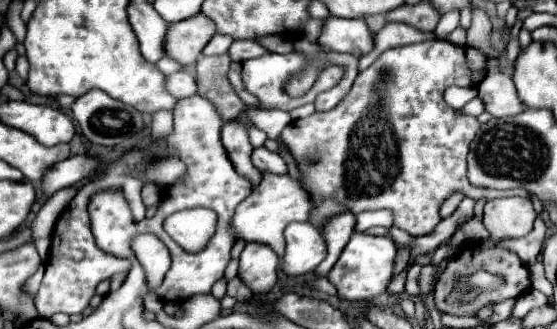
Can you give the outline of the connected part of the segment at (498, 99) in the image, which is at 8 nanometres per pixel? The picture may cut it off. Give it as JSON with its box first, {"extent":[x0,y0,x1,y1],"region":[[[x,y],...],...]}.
{"extent":[477,59,523,117],"region":[[[489,59],[489,73],[477,85],[479,99],[485,105],[485,111],[493,117],[509,117],[523,111],[523,105],[517,97],[515,85],[507,73],[497,71],[497,61]]]}

